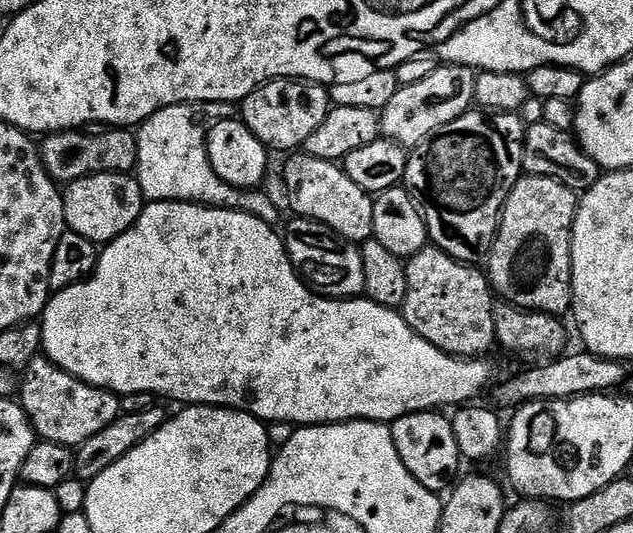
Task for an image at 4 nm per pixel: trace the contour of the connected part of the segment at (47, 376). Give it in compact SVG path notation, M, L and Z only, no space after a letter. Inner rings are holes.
M38 356L31 360L31 364L19 378L19 401L23 412L33 426L33 433L38 439L63 444L70 448L83 445L95 432L103 432L107 424L111 424L121 414L121 398L112 394L110 390L100 390L97 386L87 384L67 372L63 372L50 358Z

